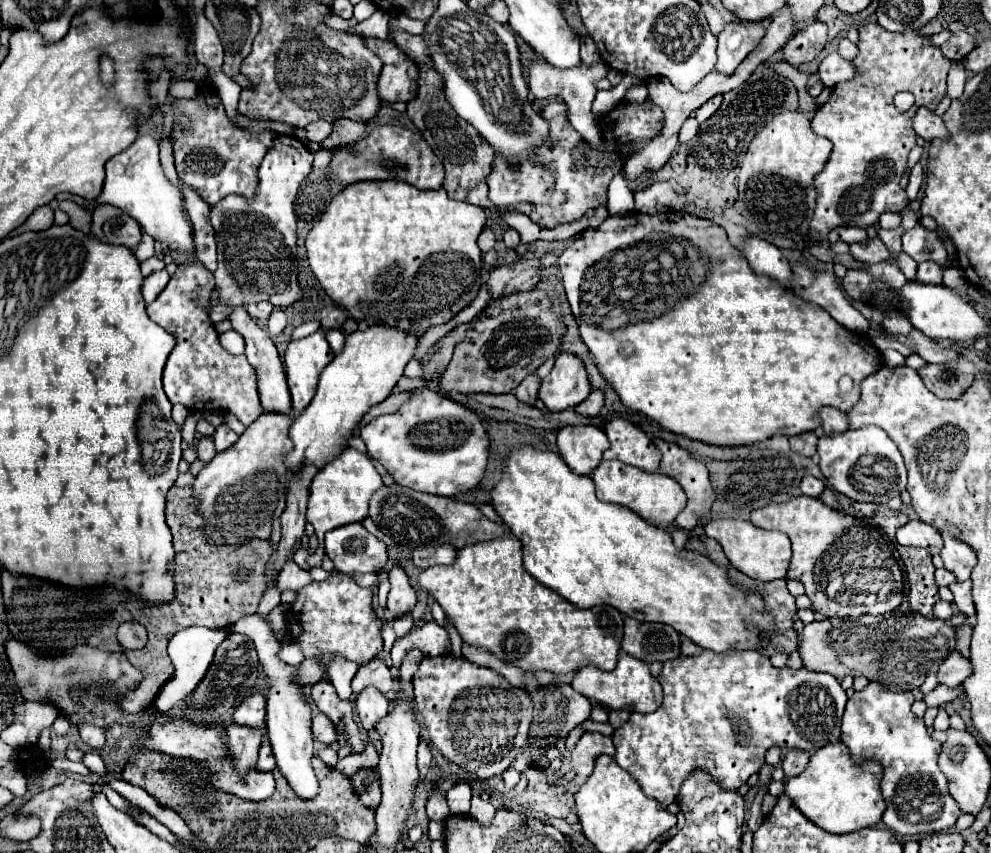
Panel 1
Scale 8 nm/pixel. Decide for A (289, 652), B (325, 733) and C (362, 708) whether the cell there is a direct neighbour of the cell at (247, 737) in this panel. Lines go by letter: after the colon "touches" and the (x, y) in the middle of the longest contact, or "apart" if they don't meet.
A: apart
B: apart
C: apart

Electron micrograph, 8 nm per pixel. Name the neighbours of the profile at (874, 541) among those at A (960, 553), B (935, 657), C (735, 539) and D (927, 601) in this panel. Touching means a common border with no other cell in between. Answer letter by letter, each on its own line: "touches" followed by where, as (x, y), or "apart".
A: apart
B: touches (858, 616)
C: touches (781, 532)
D: touches (899, 557)

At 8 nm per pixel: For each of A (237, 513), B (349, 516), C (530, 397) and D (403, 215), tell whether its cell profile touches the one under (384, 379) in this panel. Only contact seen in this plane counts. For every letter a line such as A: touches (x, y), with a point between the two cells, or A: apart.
A: touches (292, 446)
B: touches (333, 458)
C: apart
D: touches (395, 326)

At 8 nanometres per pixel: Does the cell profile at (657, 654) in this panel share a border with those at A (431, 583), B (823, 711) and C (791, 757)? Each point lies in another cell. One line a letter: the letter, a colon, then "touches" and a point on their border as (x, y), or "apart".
A: touches (622, 635)
B: touches (672, 658)
C: apart

